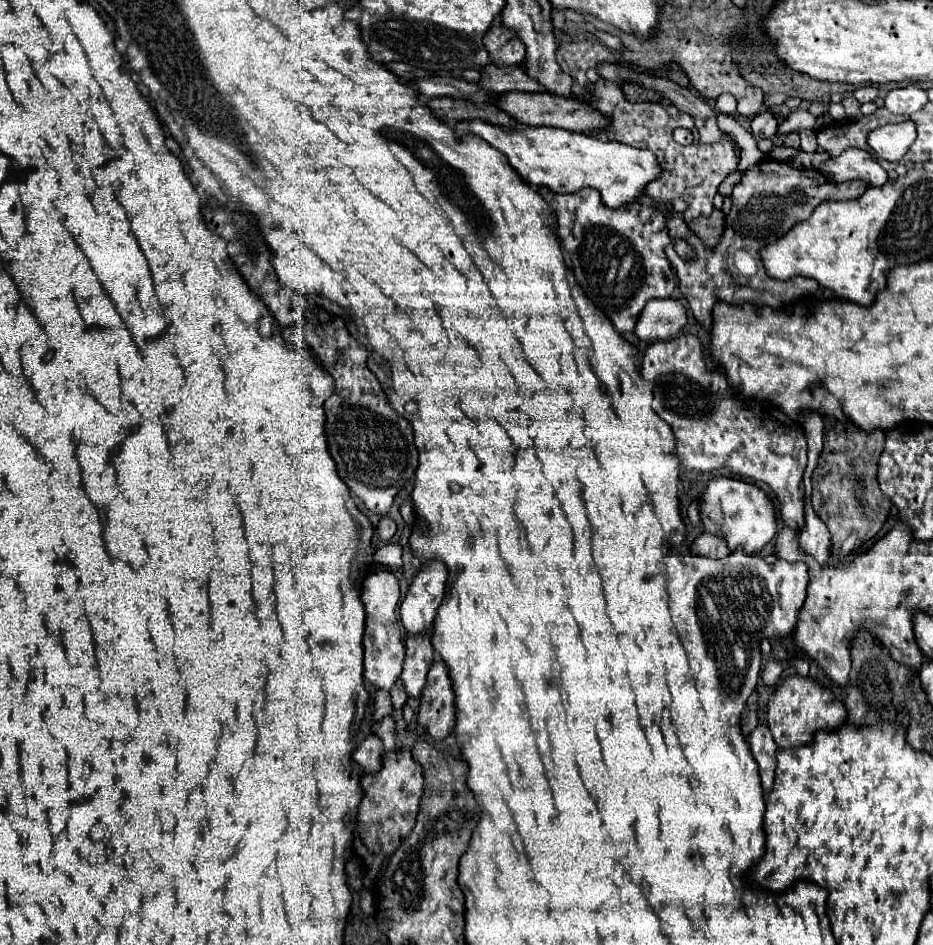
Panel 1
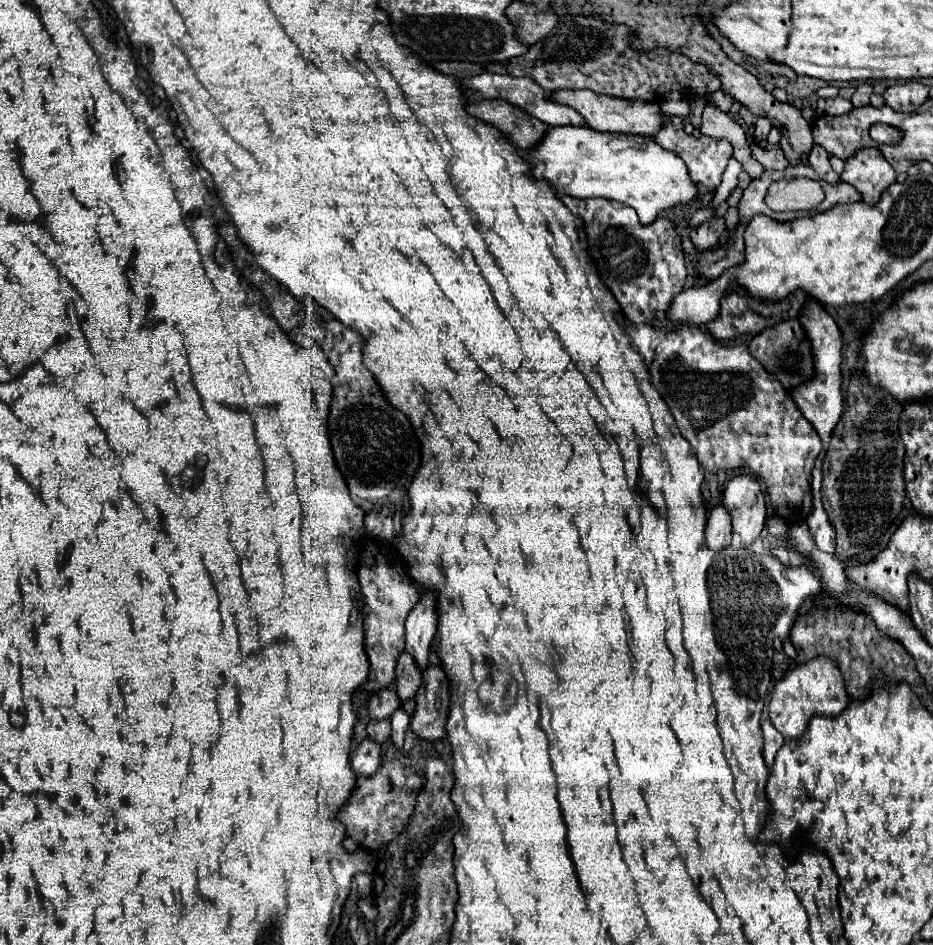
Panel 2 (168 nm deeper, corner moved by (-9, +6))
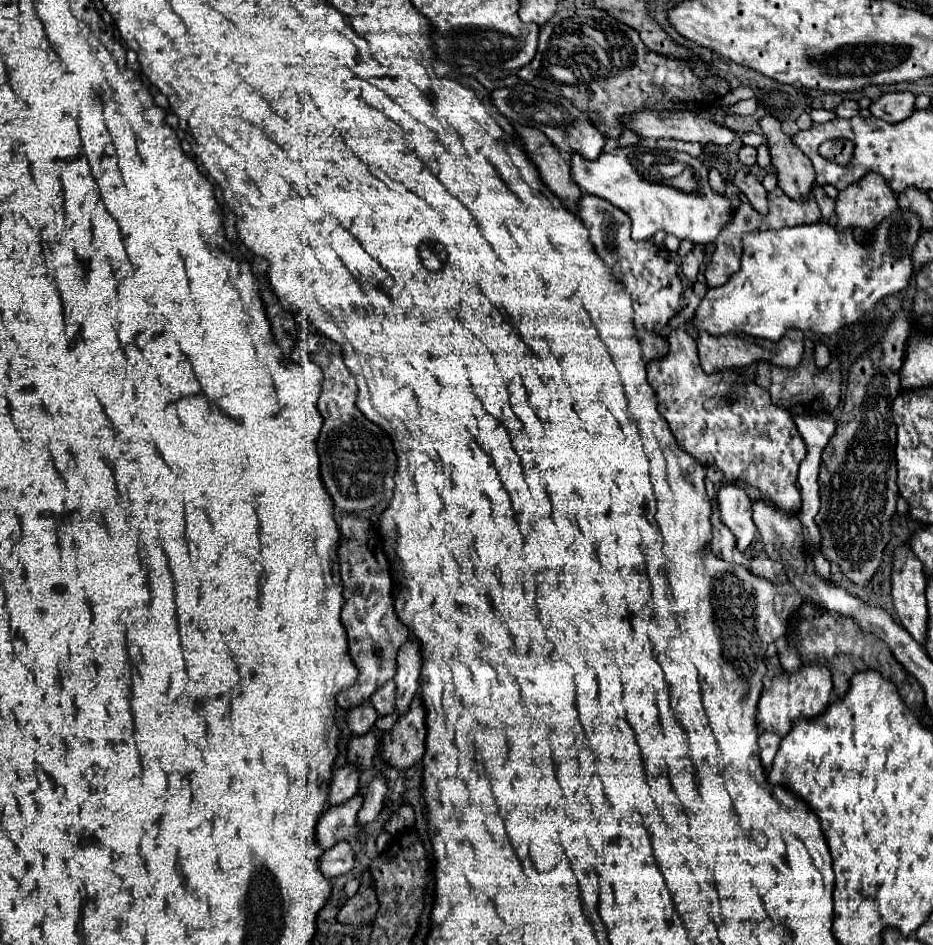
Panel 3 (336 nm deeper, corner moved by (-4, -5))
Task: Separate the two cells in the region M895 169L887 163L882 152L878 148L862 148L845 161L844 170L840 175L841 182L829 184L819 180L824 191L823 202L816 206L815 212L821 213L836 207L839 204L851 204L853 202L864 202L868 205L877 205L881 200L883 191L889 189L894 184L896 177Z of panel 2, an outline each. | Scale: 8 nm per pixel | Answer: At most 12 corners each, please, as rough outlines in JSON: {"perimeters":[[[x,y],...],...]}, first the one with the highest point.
{"perimeters":[[[862,148],[840,178],[877,205],[896,174],[880,149]],[[819,180],[823,202],[816,206],[821,213],[839,204],[860,202],[859,192],[841,181],[829,184]]]}

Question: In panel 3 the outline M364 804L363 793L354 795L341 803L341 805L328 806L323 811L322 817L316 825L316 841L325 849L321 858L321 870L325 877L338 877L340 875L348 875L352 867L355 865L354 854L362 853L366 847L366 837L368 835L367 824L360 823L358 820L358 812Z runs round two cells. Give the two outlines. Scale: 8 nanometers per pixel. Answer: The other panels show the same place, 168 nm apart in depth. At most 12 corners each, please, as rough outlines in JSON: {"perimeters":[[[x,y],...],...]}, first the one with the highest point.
{"perimeters":[[[361,792],[328,806],[316,825],[317,844],[328,850],[346,841],[362,853],[367,824],[358,820]],[[346,841],[325,850],[321,870],[325,877],[348,875],[355,852]]]}

